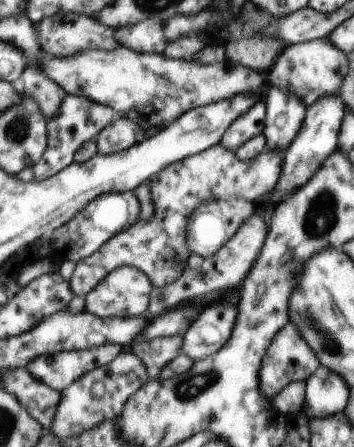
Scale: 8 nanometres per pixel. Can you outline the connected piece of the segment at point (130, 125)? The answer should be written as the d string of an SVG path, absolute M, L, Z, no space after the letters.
M117 116L116 120L107 125L96 138L97 153L113 154L131 148L147 137L146 131L136 122L127 117Z

